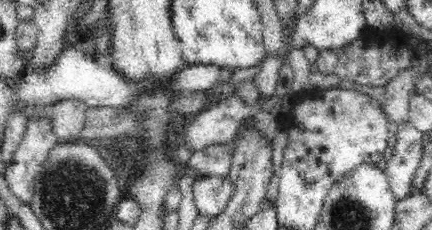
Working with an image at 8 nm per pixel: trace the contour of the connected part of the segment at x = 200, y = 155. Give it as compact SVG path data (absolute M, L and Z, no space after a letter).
M212 144L193 151L190 158L187 165L201 176L225 176L230 173L232 166L231 150L227 151L224 144Z

